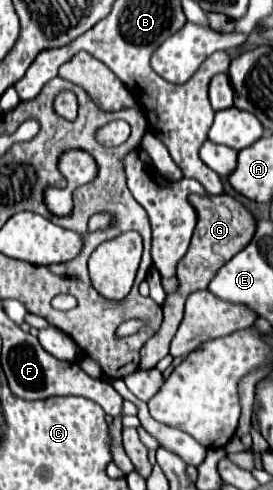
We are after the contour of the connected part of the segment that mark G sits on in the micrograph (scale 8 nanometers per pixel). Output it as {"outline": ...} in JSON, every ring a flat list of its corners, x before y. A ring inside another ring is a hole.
{"outline":[[220,194,220,196,188,196,188,202,194,206,198,214,198,224,190,242,188,252,176,266,176,276,180,280,178,292,170,294,164,304,164,322,162,322,162,358,170,350,170,342,182,322,184,314,184,302,192,292,206,290,208,282,216,276,216,268,220,268,224,262,228,262,234,254,238,254,242,248,248,246,248,242,254,236,256,220,254,216,232,196]]}

